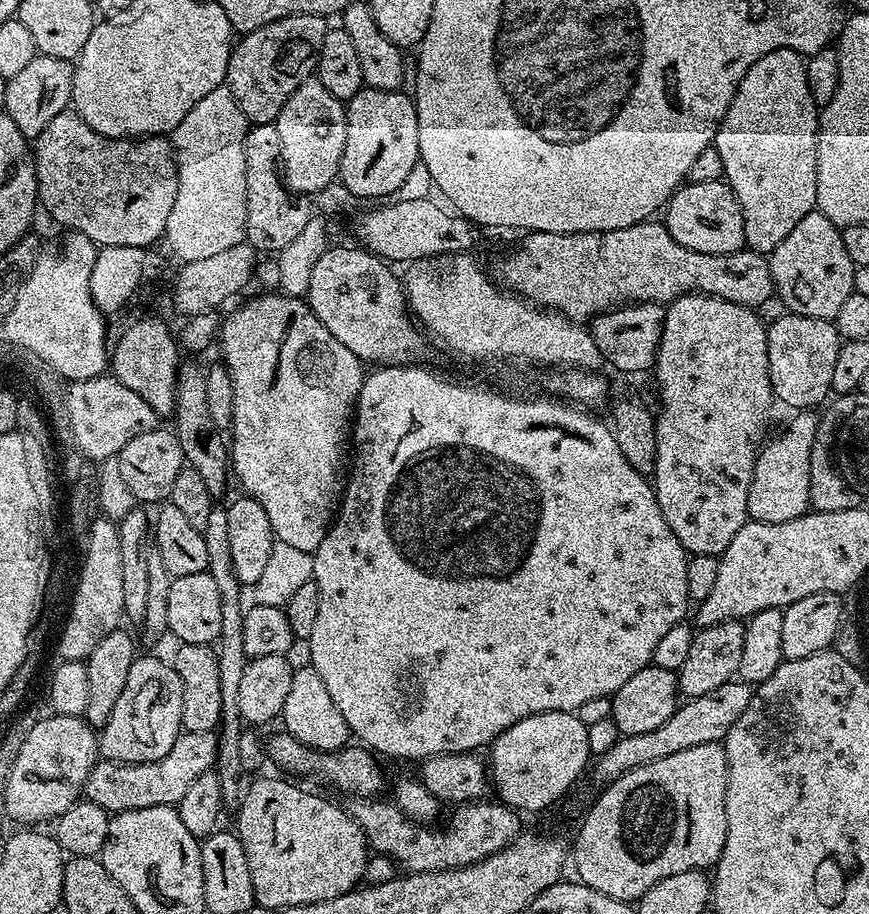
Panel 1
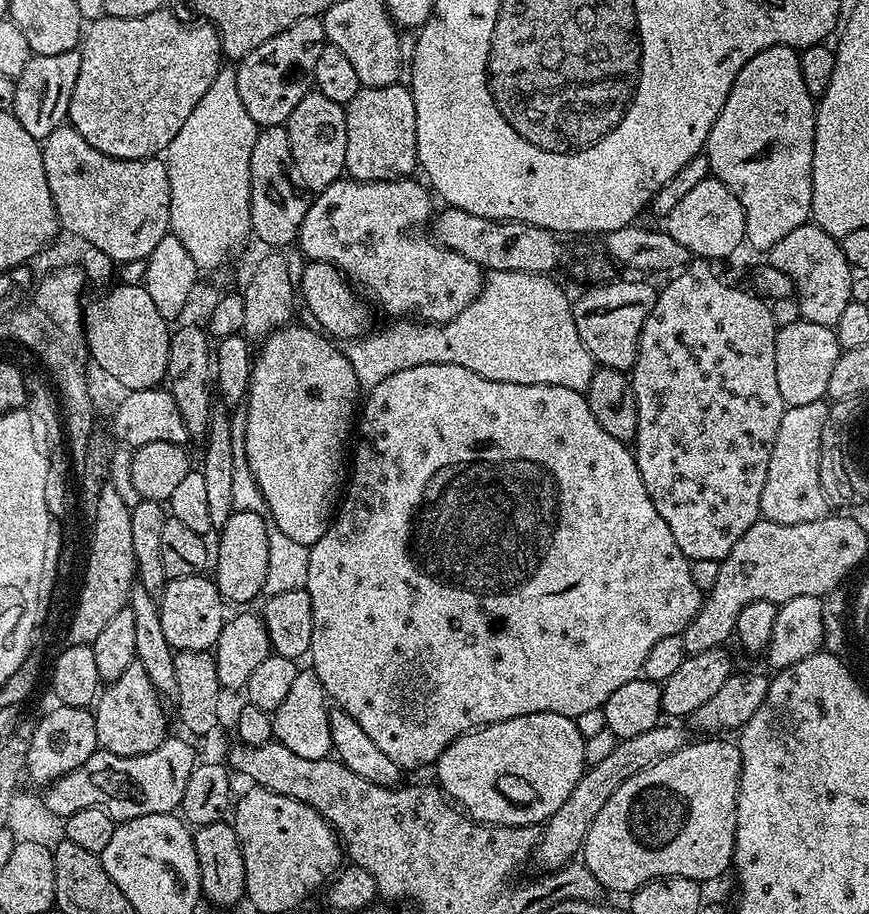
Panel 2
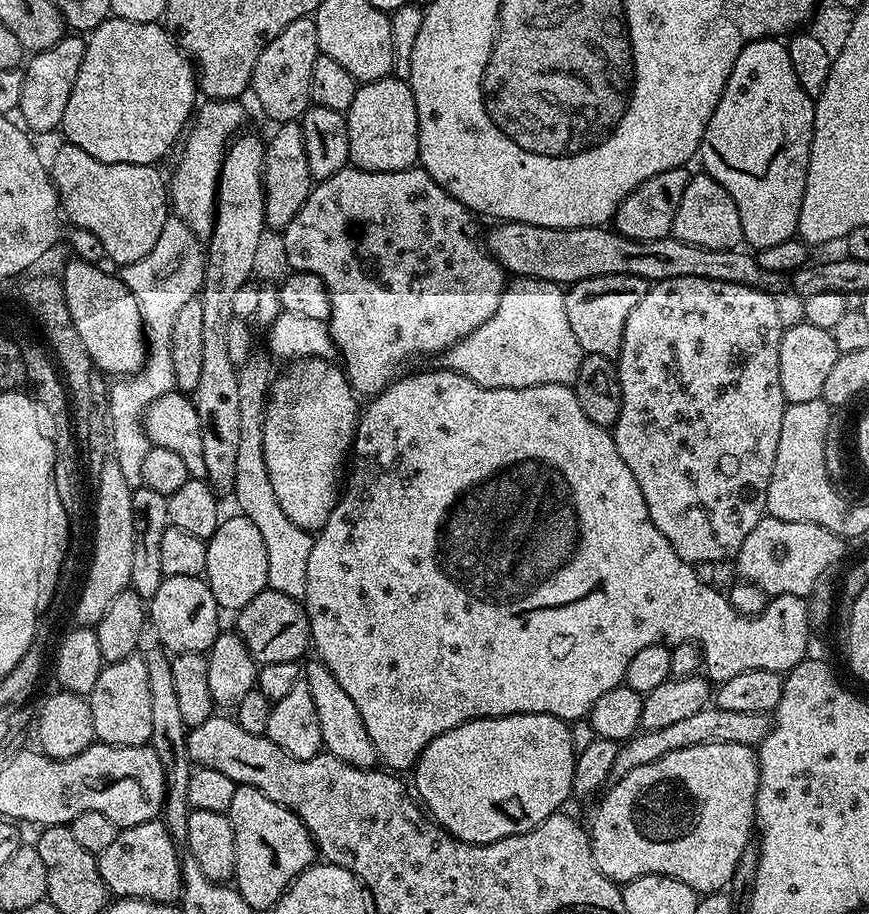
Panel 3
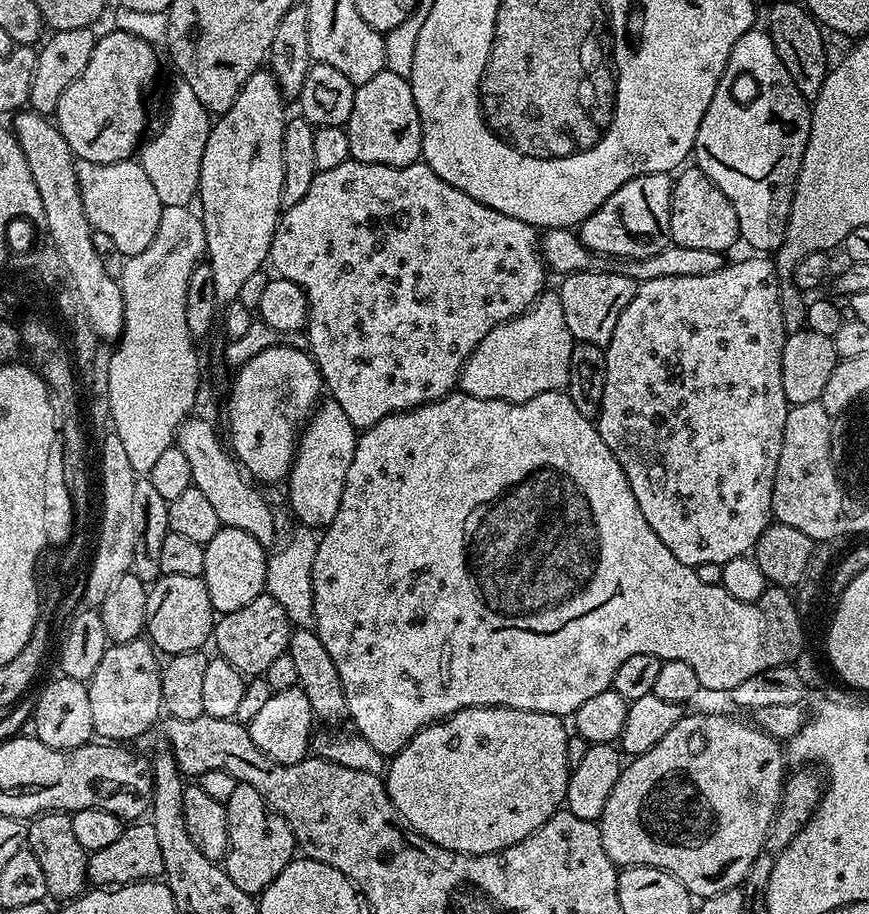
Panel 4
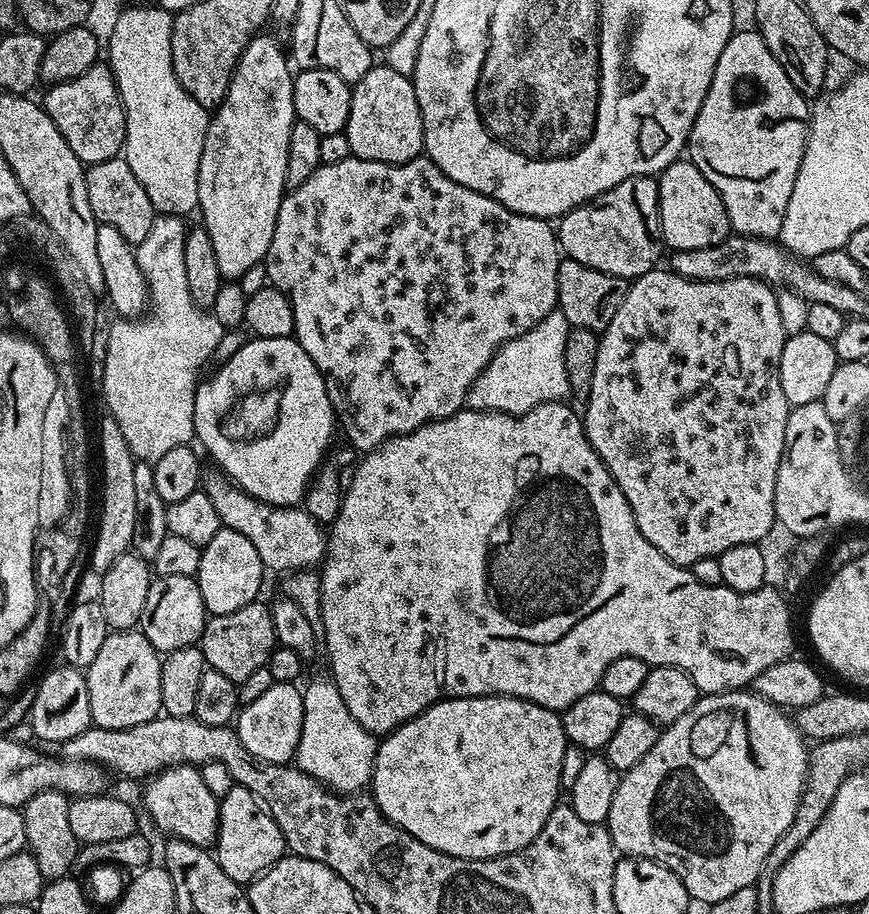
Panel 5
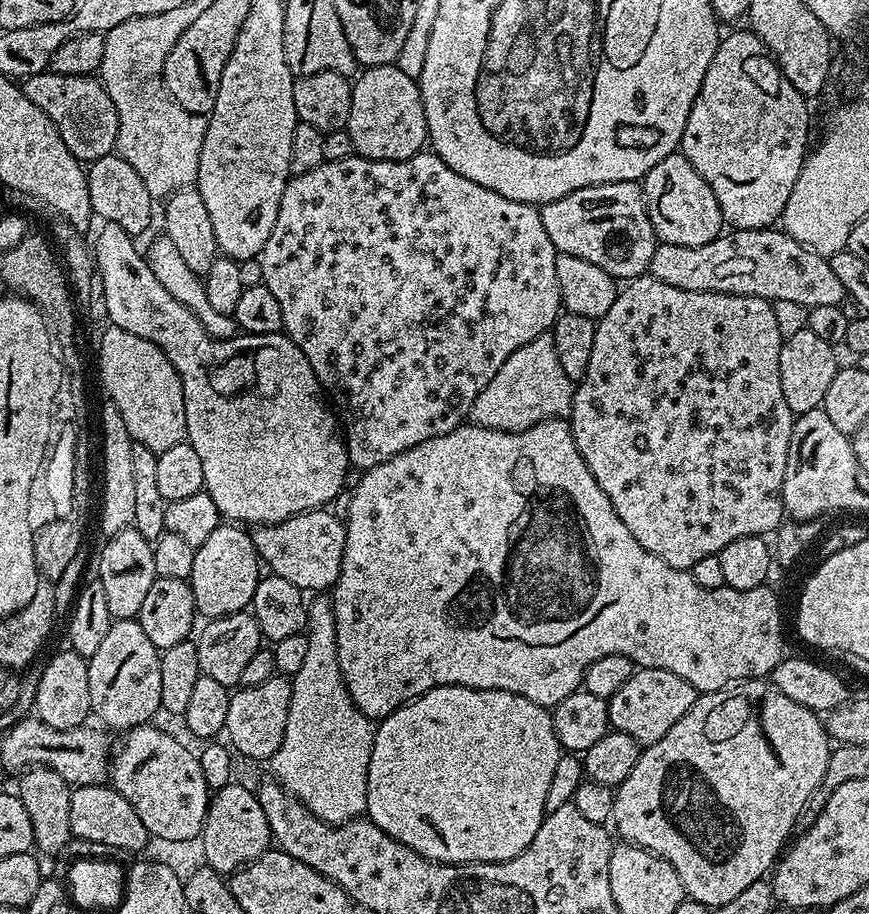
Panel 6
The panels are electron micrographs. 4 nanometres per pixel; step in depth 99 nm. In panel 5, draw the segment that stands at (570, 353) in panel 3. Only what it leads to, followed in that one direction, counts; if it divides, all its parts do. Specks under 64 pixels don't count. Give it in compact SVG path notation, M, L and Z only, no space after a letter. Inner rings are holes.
M557 310L542 318L538 326L526 330L526 334L506 342L494 358L490 358L482 374L474 378L468 391L467 407L474 412L505 412L507 416L521 416L539 404L563 401L569 395L566 362L562 362L569 331L568 320Z

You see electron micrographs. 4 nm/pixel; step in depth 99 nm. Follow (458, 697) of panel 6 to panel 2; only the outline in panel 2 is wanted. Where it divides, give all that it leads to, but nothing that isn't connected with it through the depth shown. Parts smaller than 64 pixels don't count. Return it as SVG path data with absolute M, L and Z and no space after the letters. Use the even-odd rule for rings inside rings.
M539 712L538 714L526 714L518 718L510 718L502 722L494 722L487 724L484 728L477 728L471 732L467 732L465 736L459 736L454 742L450 742L450 746L446 746L446 750L442 750L442 754L436 759L434 771L435 783L441 792L460 809L466 816L472 817L480 824L501 824L502 826L526 826L534 824L543 825L558 810L558 806L562 806L562 802L566 802L566 798L570 798L570 794L574 790L574 786L578 786L578 778L584 773L586 767L584 762L584 739L582 734L578 734L578 726L575 719L562 714L550 714L549 712Z

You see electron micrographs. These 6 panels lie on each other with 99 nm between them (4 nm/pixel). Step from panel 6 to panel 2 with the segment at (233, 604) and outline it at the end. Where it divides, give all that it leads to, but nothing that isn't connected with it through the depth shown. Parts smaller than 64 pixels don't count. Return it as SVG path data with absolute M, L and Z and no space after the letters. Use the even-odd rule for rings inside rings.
M235 510L226 518L226 526L218 530L220 541L214 544L214 579L216 588L225 601L232 600L236 606L248 606L252 599L264 591L266 582L266 565L270 559L270 538L268 530L270 524L261 513L237 512Z

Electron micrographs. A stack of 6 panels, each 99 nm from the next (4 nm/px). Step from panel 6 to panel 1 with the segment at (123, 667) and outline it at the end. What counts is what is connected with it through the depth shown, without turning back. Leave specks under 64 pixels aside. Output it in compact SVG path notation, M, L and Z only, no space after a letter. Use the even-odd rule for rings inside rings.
M137 655L126 677L126 690L103 728L98 732L98 752L103 759L119 764L158 762L170 754L170 746L182 731L182 678L175 667L156 656Z

